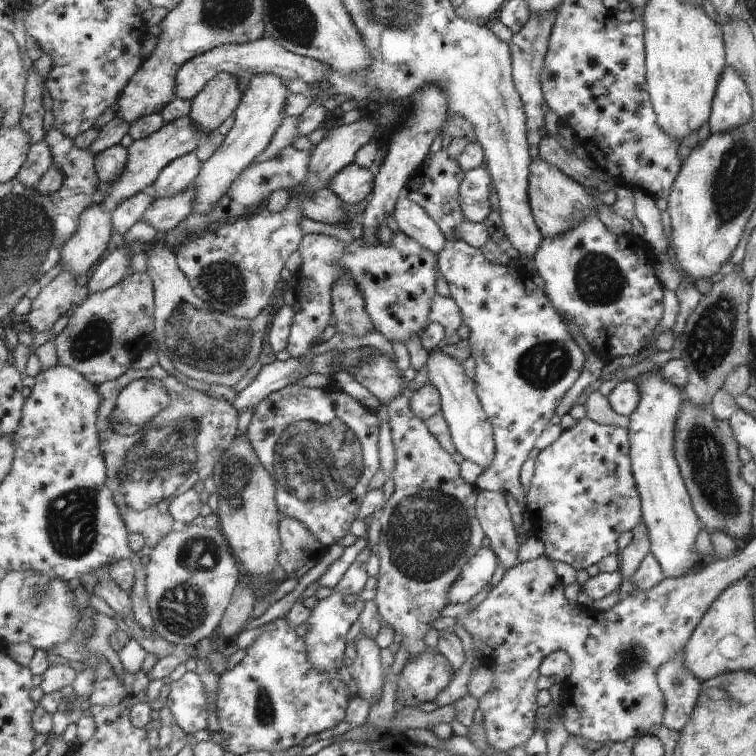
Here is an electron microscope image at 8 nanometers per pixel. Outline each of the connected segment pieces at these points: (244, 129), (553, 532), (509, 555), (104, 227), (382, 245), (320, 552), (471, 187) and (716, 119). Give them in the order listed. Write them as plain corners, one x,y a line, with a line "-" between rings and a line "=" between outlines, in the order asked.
274,74
256,76
253,80
250,90
246,92
235,113
235,125
228,132
226,142
210,160
203,164
202,172
195,183
197,199
194,212
210,213
221,198
230,192
231,186
241,177
241,174
254,164
260,154
268,150
276,132
284,124
286,103
291,94
286,83
287,80
=
586,416
577,425
564,430
556,442
541,450
534,459
535,470
526,494
526,509
532,513
538,539
545,544
545,554
550,559
571,564
576,570
590,568
602,558
616,555
618,536
641,524
641,495
633,474
630,450
632,442
628,430
602,425
=
482,490
477,502
477,513
481,525
491,539
492,548
499,554
499,559
507,571
520,565
519,534
514,524
514,516
508,506
505,492
=
94,204
80,218
81,226
79,231
67,242
61,258
64,260
64,271
73,271
76,275
86,276
106,254
112,242
115,226
113,225
112,213
104,212
99,204
=
404,231
394,232
390,242
371,243
362,236
351,245
334,236
309,233
303,238
299,252
303,265
296,298
303,304
303,309
296,315
287,348
292,358
302,359
315,345
323,342
324,332
332,324
334,315
334,287
346,270
352,270
356,276
375,328
391,343
402,342
407,346
412,339
420,339
432,324
434,301
438,296
438,275
441,274
439,255
=
285,516
281,522
281,537
280,565
285,569
286,578
304,578
330,552
300,519
=
486,168
467,172
461,188
461,203
468,221
485,223
492,210
492,186
494,177
=
726,65
714,93
709,124
712,133
737,129
753,116
753,102
744,79

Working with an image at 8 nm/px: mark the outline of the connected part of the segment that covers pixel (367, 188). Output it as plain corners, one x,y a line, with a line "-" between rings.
352,163
336,174
328,183
328,187
345,203
358,204
364,198
370,199
375,184
376,175
370,169
360,166
358,163

